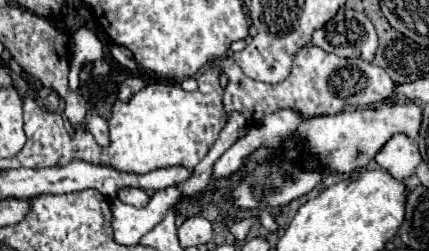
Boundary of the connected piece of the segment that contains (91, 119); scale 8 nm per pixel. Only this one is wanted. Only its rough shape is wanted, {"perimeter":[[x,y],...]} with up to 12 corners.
{"perimeter":[[88,112],[88,132],[100,146],[110,144],[110,132],[104,118]]}

